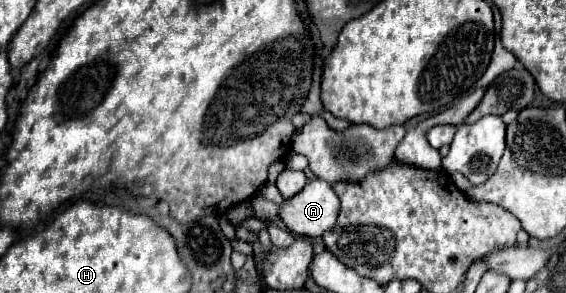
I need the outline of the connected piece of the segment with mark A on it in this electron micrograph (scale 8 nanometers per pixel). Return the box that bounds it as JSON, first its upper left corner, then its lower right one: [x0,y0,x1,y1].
[279,180,339,236]

